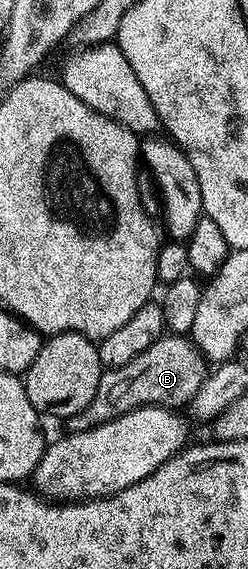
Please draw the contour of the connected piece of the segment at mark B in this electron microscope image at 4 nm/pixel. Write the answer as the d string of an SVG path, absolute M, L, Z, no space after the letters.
M168 333L159 337L142 355L130 359L126 367L104 369L98 379L98 391L94 391L94 399L78 411L78 415L67 418L68 433L77 433L98 427L102 423L110 423L110 419L118 419L144 405L162 405L165 407L184 407L188 400L196 394L198 387L208 377L209 362L187 336L179 333Z

